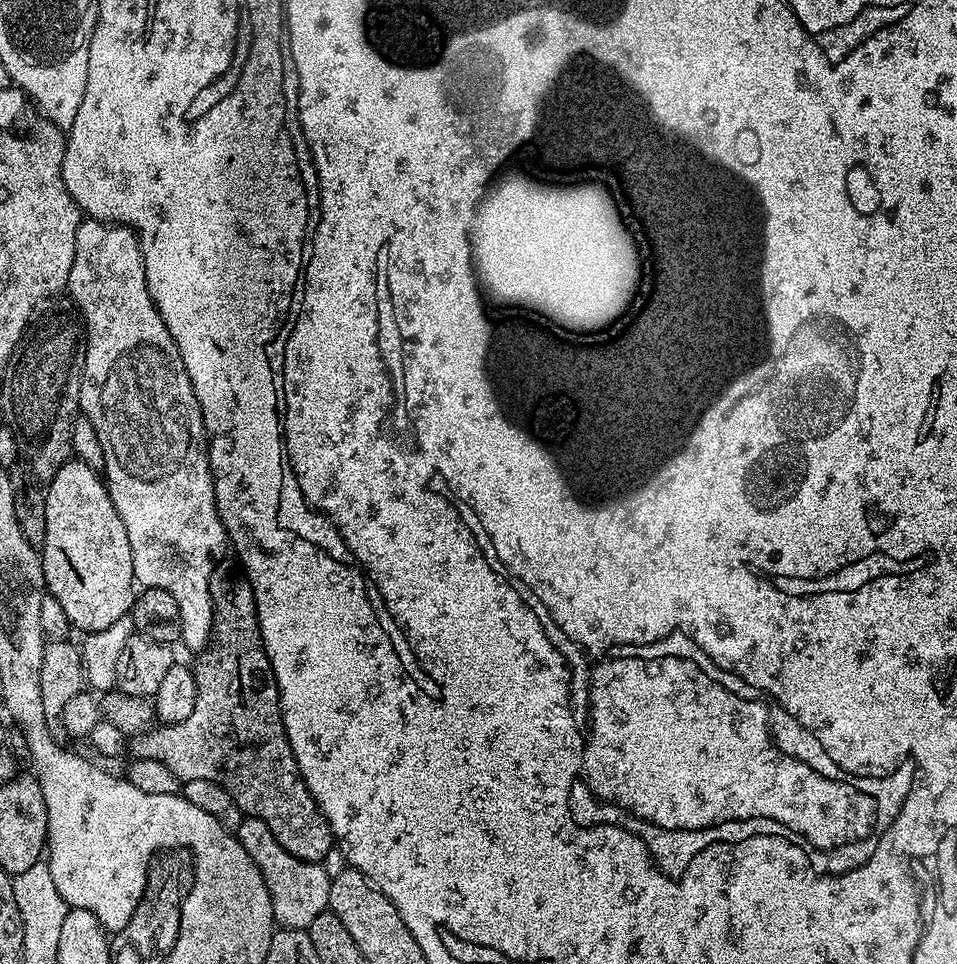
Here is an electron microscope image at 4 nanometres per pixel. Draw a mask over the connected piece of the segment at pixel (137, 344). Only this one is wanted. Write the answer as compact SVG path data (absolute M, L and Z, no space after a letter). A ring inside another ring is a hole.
M81 219L74 242L74 250L76 251L74 266L70 266L66 292L67 295L72 295L72 300L76 303L77 310L75 309L75 311L82 317L85 335L84 373L80 379L80 412L92 423L94 430L98 430L98 442L102 446L102 454L104 455L102 476L108 485L108 493L114 502L114 510L118 510L118 518L122 518L122 526L126 526L126 538L130 538L130 558L134 562L134 581L144 588L166 590L166 594L174 597L174 602L178 602L178 614L180 615L178 629L180 628L181 642L188 648L203 650L208 647L214 636L214 631L212 632L214 617L212 615L212 595L210 594L210 574L216 569L217 564L225 559L230 548L228 535L216 509L212 467L208 461L208 431L204 428L204 415L200 409L198 398L194 394L194 386L186 374L182 354L178 354L178 346L174 346L174 338L170 338L170 330L166 330L166 322L162 322L162 318L148 293L140 243L131 228L125 228L122 224L106 224L103 220Z

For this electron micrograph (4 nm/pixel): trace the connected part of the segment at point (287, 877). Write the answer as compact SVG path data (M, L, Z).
M244 816L234 833L237 842L250 854L254 866L262 874L266 882L266 890L270 890L272 903L272 919L280 928L303 928L307 930L310 922L318 918L328 907L330 898L330 882L323 863L311 864L302 858L294 858L270 834L270 826L253 816Z

